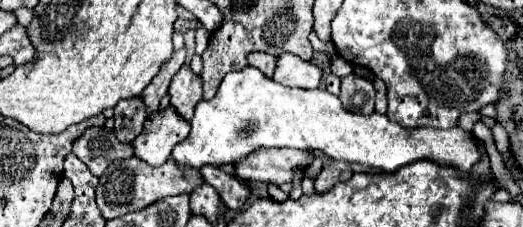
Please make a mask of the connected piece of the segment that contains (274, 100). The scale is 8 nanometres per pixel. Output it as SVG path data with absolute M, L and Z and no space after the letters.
M253 66L229 72L213 100L201 100L195 106L189 136L173 148L179 166L201 168L205 164L233 164L257 148L299 148L321 150L329 158L359 162L383 172L393 172L409 162L427 158L443 166L455 166L469 172L479 162L475 138L461 130L433 128L401 128L387 116L373 112L371 116L347 112L341 100L327 90L285 88L267 78Z

